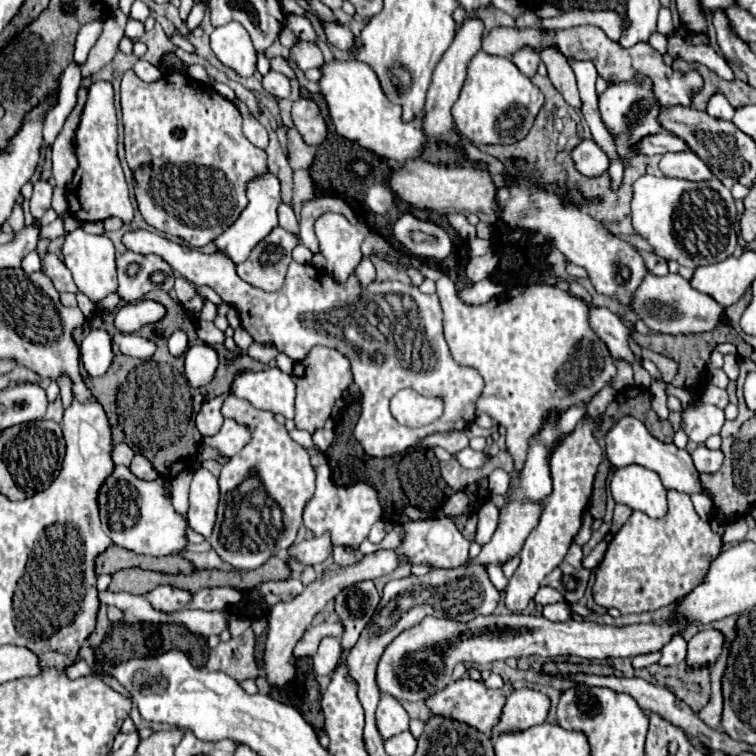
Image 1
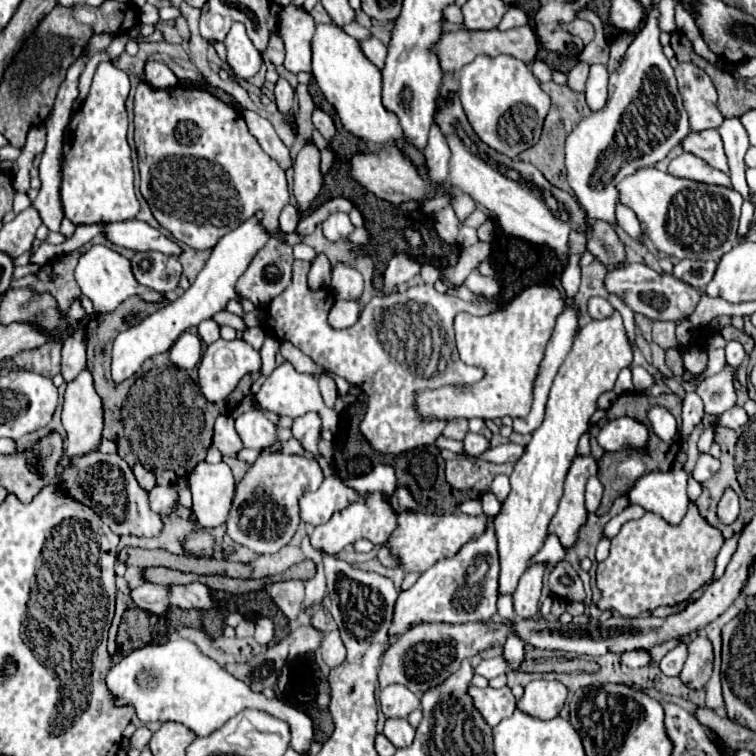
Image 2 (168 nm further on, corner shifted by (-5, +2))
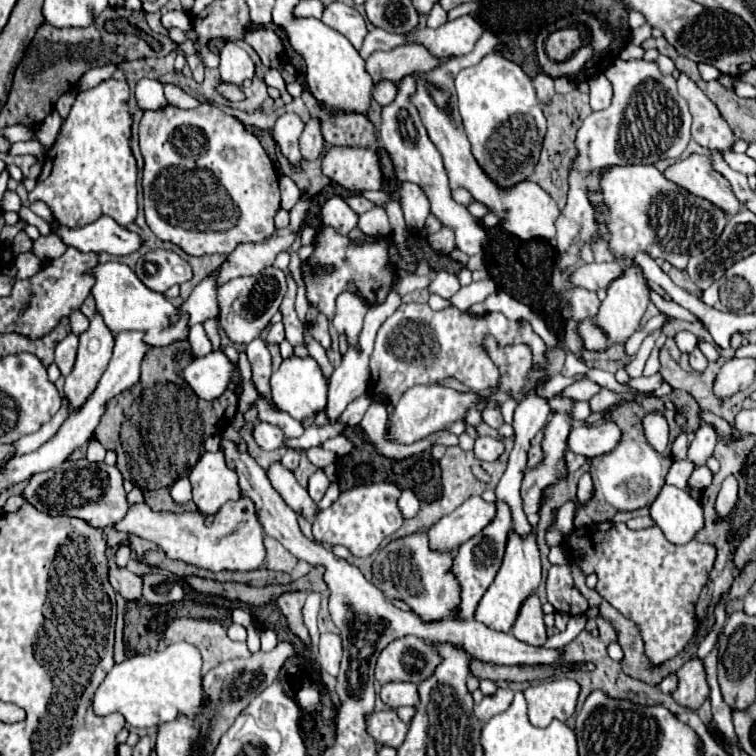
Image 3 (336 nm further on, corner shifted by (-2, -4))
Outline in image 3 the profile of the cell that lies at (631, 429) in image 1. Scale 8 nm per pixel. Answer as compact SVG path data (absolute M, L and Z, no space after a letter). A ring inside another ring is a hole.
M613 422L601 426L573 426L567 438L567 450L585 458L595 458L611 452L621 440L621 430Z

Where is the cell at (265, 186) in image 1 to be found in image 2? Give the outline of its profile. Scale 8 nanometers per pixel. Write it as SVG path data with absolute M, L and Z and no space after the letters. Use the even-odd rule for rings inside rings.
M258 210L252 218L242 222L240 228L222 236L218 240L218 244L212 248L212 256L208 258L204 270L198 274L194 284L178 300L174 300L166 308L158 310L156 314L148 316L140 324L130 326L128 330L124 330L116 336L114 348L112 348L112 380L114 382L122 382L122 380L130 378L134 372L140 370L140 366L146 358L152 358L154 354L170 350L182 332L212 318L216 312L226 308L228 300L236 298L236 290L234 290L236 280L244 274L250 260L258 254L258 250L270 238L270 232L262 226L262 216L264 216L262 210Z

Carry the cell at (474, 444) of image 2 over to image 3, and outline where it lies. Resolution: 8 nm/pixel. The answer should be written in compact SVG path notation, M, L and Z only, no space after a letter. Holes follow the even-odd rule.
M477 438L473 450L475 450L475 456L479 460L493 462L493 460L497 460L503 454L505 446L503 446L503 442L499 438Z

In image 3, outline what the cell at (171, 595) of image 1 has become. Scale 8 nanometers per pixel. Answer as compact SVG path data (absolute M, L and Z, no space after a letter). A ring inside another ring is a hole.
M113 566L109 570L109 582L125 600L141 600L141 578L127 568Z

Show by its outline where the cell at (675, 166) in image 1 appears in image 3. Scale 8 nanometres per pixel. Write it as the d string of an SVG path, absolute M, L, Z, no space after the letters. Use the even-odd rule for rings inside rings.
M691 154L685 160L671 164L665 172L665 178L685 188L693 196L705 198L725 214L737 214L741 202L735 198L731 184L711 166L709 156Z

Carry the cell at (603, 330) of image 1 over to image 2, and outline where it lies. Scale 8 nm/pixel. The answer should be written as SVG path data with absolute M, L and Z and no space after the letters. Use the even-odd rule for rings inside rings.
M590 298L590 302L588 302L588 312L590 312L590 316L592 316L594 320L604 320L604 318L608 318L608 316L614 314L614 308L612 308L612 304L610 304L608 300L604 300L604 298Z

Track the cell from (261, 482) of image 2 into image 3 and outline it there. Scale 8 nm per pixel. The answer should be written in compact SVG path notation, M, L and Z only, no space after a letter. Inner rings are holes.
M317 470L313 478L308 480L307 490L314 502L319 502L323 498L327 488L329 488L329 478L323 474L323 470Z

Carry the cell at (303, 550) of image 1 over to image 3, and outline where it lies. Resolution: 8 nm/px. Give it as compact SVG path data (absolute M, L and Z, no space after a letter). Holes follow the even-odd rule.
M391 482L363 484L351 490L341 492L339 500L333 502L327 510L321 510L313 522L313 536L319 544L341 544L349 548L353 556L371 556L383 538L391 536L403 524L403 514L397 506L401 490Z

